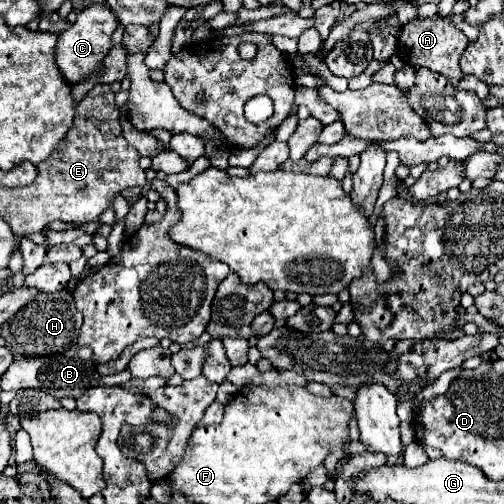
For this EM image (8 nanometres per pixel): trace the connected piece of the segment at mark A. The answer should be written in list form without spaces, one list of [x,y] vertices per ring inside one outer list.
[[[435,14],[433,18],[415,18],[415,20],[411,20],[407,26],[401,26],[401,30],[399,30],[399,36],[397,36],[397,54],[401,56],[401,60],[405,62],[405,64],[409,64],[409,66],[413,66],[413,68],[429,68],[429,70],[433,70],[433,72],[439,72],[439,74],[443,74],[445,78],[449,78],[449,80],[459,80],[461,76],[463,76],[463,72],[461,72],[461,68],[459,68],[459,56],[461,56],[461,52],[464,52],[465,46],[467,46],[467,38],[463,36],[463,32],[459,30],[459,28],[455,28],[455,24],[453,24],[453,20],[451,20],[451,16],[453,14],[449,14],[449,16],[441,16],[441,14]]]

